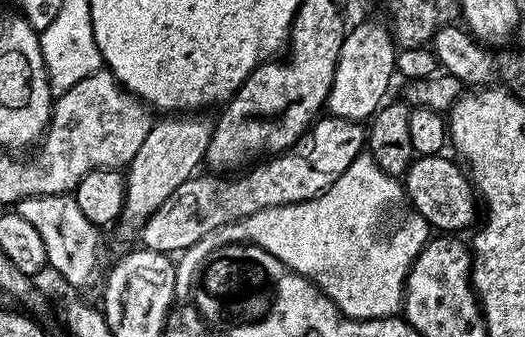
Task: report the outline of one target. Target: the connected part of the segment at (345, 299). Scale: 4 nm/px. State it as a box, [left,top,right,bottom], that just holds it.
[179,155,430,321]

